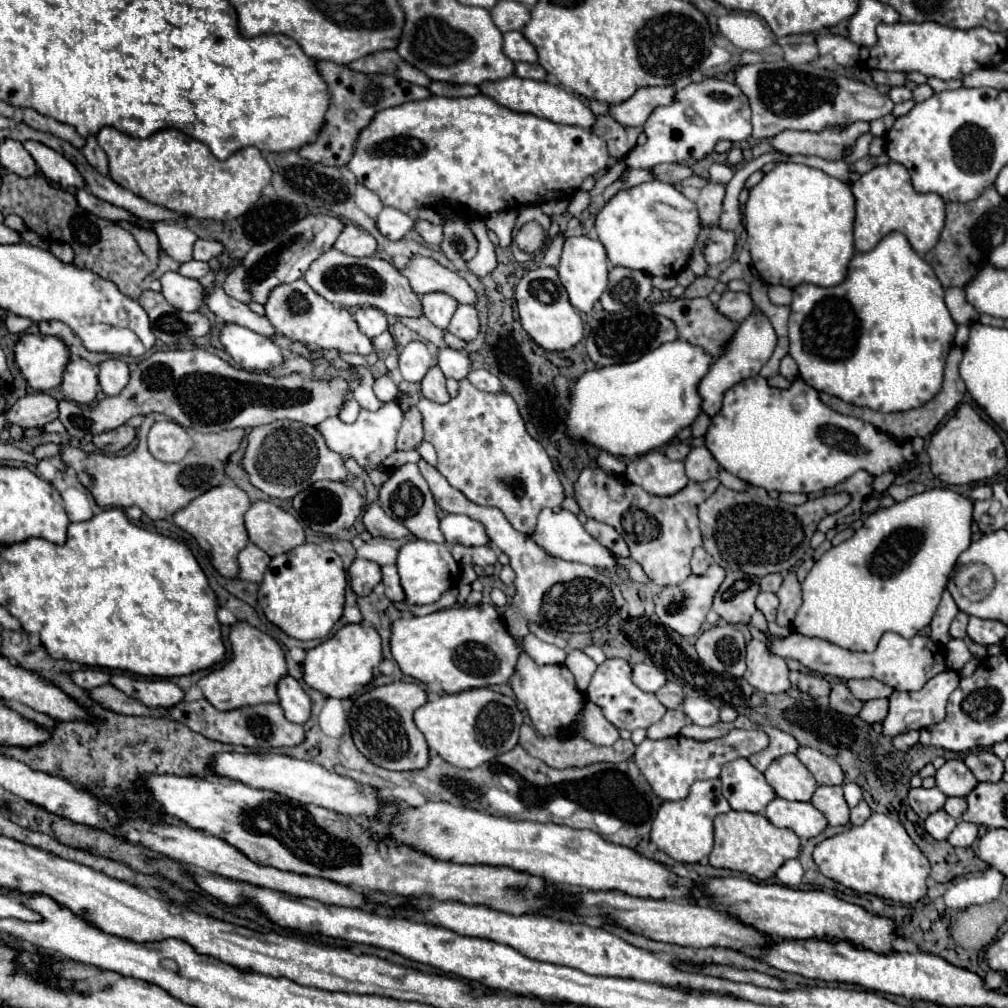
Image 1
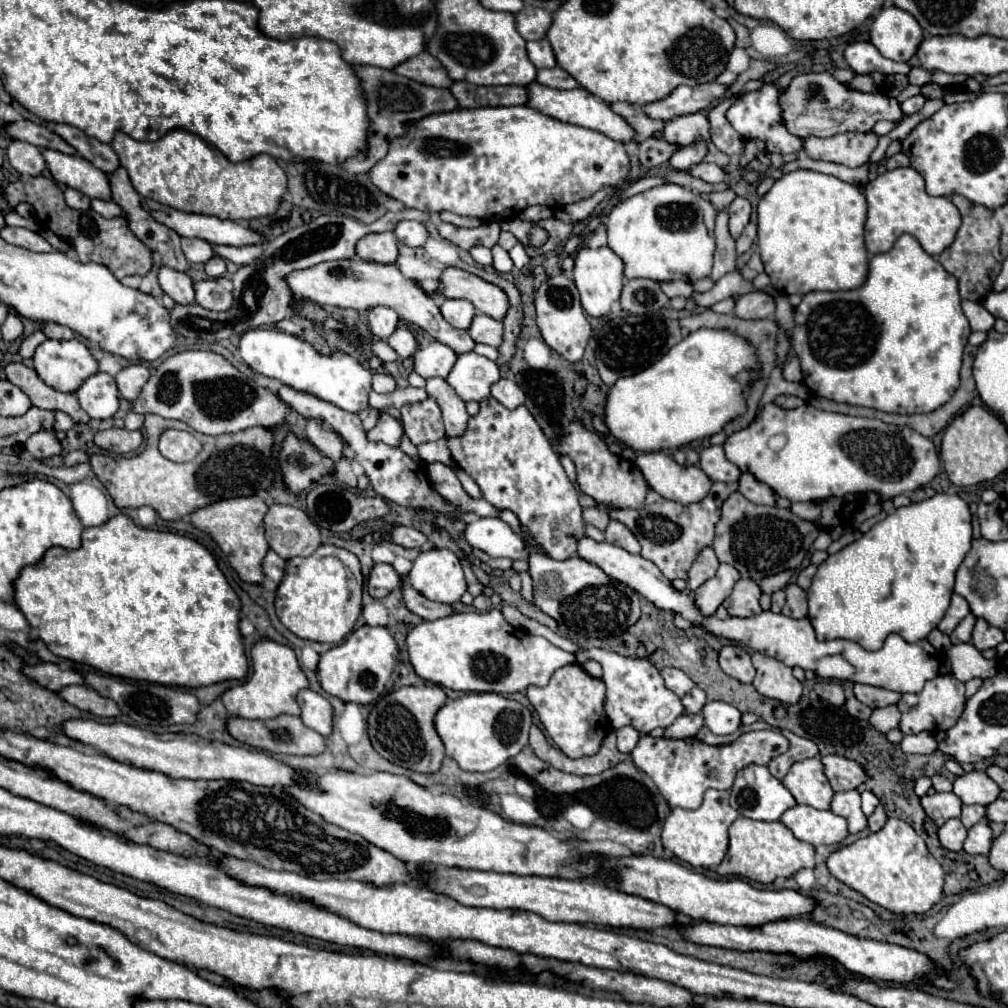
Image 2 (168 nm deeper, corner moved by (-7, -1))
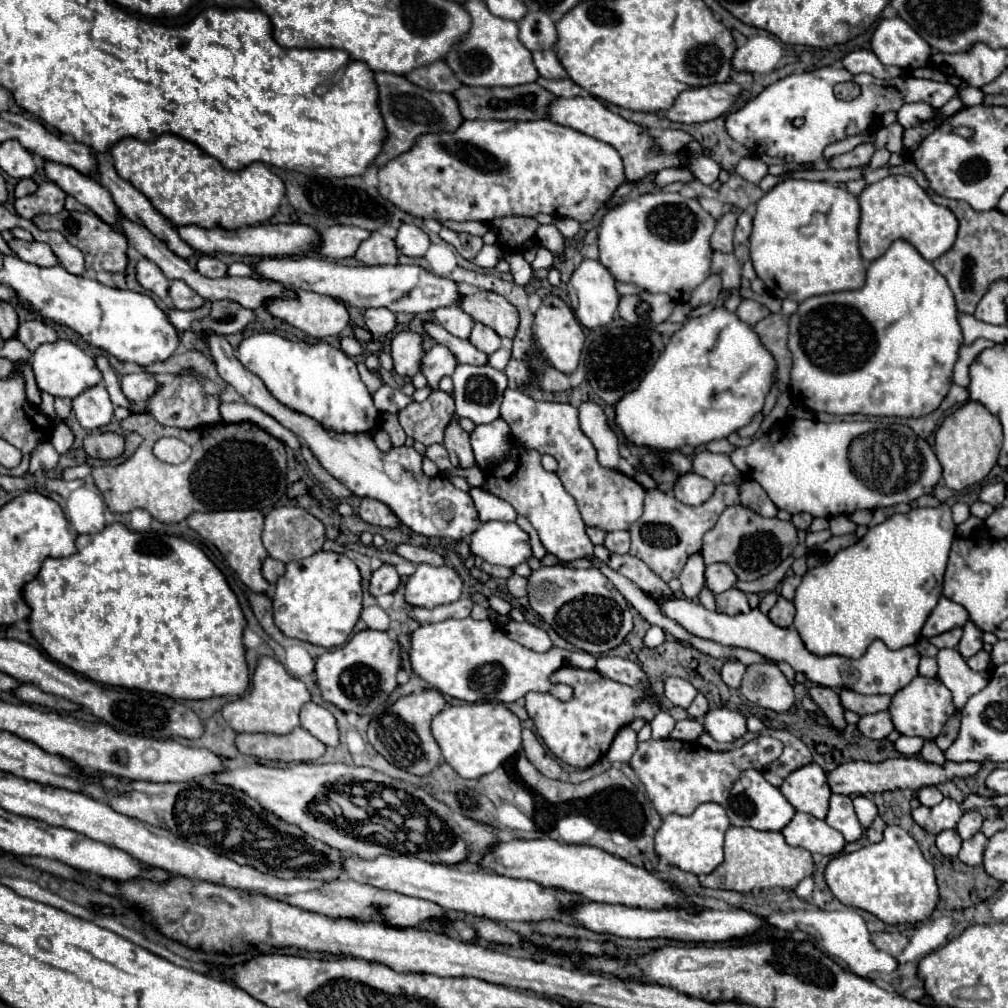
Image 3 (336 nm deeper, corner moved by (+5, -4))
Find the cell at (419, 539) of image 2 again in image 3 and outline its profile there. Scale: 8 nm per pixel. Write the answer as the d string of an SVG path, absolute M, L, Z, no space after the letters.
M397 544L395 552L403 558L407 558L409 562L413 564L433 564L433 566L441 566L445 564L445 560L433 552L433 550L427 550L427 548L419 548L419 546L411 546L411 544Z

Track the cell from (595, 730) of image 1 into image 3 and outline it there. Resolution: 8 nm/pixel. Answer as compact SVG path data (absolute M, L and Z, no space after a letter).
M623 726L615 734L605 756L609 762L629 762L635 750L637 750L637 732L631 730L629 726Z

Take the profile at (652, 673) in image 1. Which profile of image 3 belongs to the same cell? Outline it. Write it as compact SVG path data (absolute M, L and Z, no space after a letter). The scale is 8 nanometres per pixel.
M665 678L663 690L665 690L665 696L673 702L673 706L679 706L679 708L687 708L697 694L693 684L683 678Z

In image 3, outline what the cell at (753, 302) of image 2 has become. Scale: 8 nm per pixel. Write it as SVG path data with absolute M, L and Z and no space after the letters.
M743 298L735 314L737 314L737 316L739 316L739 320L743 320L745 324L753 326L755 322L763 320L763 318L765 318L765 316L769 316L771 312L769 312L763 304L759 304L759 302L755 302L755 300L749 300L749 298Z

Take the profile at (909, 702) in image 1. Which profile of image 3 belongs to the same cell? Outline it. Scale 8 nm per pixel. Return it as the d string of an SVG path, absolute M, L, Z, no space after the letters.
M917 676L915 680L911 680L909 686L899 690L889 706L893 726L899 734L921 736L925 740L935 740L953 712L955 712L955 704L951 700L951 692L947 690L947 686L939 678L923 678L923 676Z

